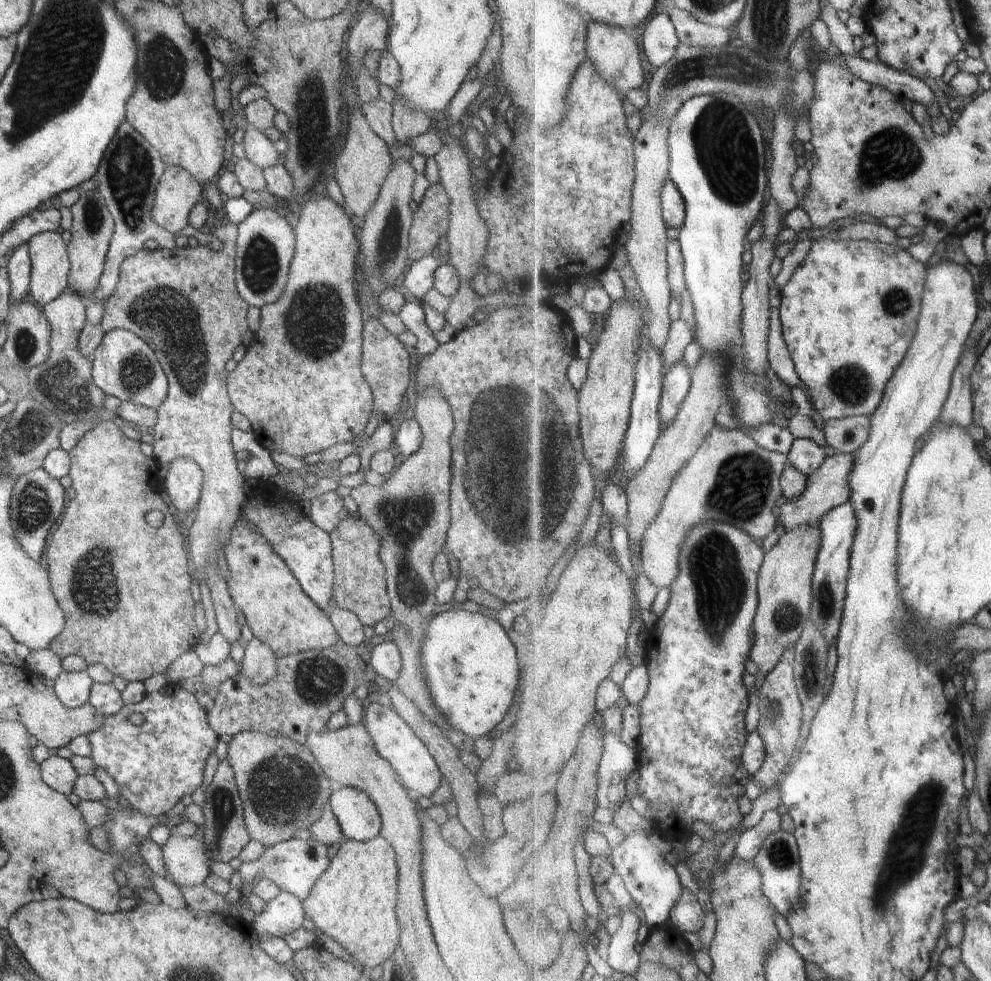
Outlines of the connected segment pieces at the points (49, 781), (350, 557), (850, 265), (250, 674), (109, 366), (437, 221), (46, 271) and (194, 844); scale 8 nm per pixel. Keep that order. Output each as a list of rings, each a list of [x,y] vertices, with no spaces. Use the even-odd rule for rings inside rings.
[[[60,756],[44,758],[39,764],[42,781],[53,790],[64,794],[66,797],[72,793],[77,773],[68,760]]]
[[[348,514],[329,538],[334,574],[331,598],[340,609],[354,612],[363,626],[386,620],[391,614],[391,603],[387,596],[385,567],[379,556],[381,538],[355,514]]]
[[[830,236],[813,242],[807,258],[796,270],[786,288],[784,288],[780,313],[785,340],[789,347],[788,350],[794,358],[797,374],[799,375],[798,383],[804,387],[811,404],[820,412],[823,419],[827,421],[855,416],[872,417],[881,408],[887,394],[888,384],[905,362],[911,352],[912,344],[915,342],[918,322],[920,322],[923,314],[923,299],[927,289],[928,272],[929,266],[916,260],[908,250],[904,250],[898,245],[891,246],[870,240],[834,239],[830,238]]]
[[[254,637],[244,647],[244,660],[239,665],[240,673],[254,685],[264,685],[276,677],[277,660],[273,651]]]
[[[125,329],[106,331],[102,343],[94,352],[94,362],[91,364],[93,365],[92,381],[107,396],[111,395],[120,401],[129,401],[154,411],[164,403],[168,391],[166,374],[163,372],[162,366],[160,366],[149,344],[146,344],[144,340],[141,340],[132,332]]]
[[[441,184],[430,185],[418,210],[413,212],[409,237],[409,263],[433,254],[449,228],[449,199]]]
[[[47,231],[29,241],[31,280],[29,294],[44,306],[58,299],[67,288],[71,268],[67,246],[60,232]]]
[[[170,835],[161,850],[168,880],[172,880],[176,886],[200,885],[209,876],[210,868],[204,844],[196,838]]]

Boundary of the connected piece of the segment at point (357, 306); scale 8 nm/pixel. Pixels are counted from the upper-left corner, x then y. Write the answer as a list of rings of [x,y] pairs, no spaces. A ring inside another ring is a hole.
[[[323,190],[316,192],[310,197],[308,202],[303,205],[298,224],[296,224],[296,228],[293,231],[295,233],[295,254],[289,267],[286,287],[276,303],[265,305],[261,309],[260,328],[254,333],[244,359],[238,363],[236,370],[227,374],[226,382],[228,397],[233,409],[248,418],[252,433],[258,443],[268,451],[278,451],[295,457],[305,457],[308,454],[320,453],[335,444],[352,442],[366,428],[373,414],[373,395],[370,386],[368,386],[364,376],[361,374],[363,324],[368,313],[365,306],[358,299],[356,291],[357,257],[361,251],[359,242],[354,235],[353,224],[350,220],[351,214],[348,211],[344,211],[340,204],[336,204],[334,200],[331,200]]]

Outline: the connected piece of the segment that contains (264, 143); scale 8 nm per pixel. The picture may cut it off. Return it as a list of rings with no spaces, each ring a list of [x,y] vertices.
[[[249,126],[243,144],[246,149],[246,159],[249,159],[260,169],[264,170],[278,164],[279,154],[275,143],[264,135],[264,131]]]

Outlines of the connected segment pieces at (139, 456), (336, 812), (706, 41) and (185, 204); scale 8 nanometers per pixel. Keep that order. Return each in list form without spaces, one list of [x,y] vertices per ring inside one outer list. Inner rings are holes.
[[[103,421],[94,425],[77,441],[77,444],[67,453],[71,461],[69,476],[72,479],[76,497],[66,506],[62,524],[54,532],[50,546],[48,546],[48,554],[46,554],[47,574],[52,591],[58,605],[64,610],[66,620],[63,632],[50,644],[49,649],[62,660],[70,655],[78,655],[84,658],[88,665],[102,664],[112,675],[119,674],[128,682],[144,682],[153,674],[165,672],[178,656],[198,646],[196,639],[198,630],[195,622],[195,604],[197,602],[191,592],[193,570],[186,547],[185,532],[178,522],[175,510],[168,504],[165,495],[160,490],[160,464],[153,456],[144,456],[140,446],[140,442],[128,439],[112,421]],[[153,509],[159,510],[165,518],[164,524],[159,528],[150,528],[146,524],[146,513]]]
[[[335,786],[328,804],[345,839],[367,842],[380,835],[381,815],[362,790]]]
[[[674,5],[671,18],[676,24],[680,39],[696,47],[718,47],[728,45],[735,31],[712,27],[699,22],[690,12]]]
[[[166,167],[155,189],[152,221],[177,236],[189,224],[192,208],[203,198],[201,184],[184,168]]]

